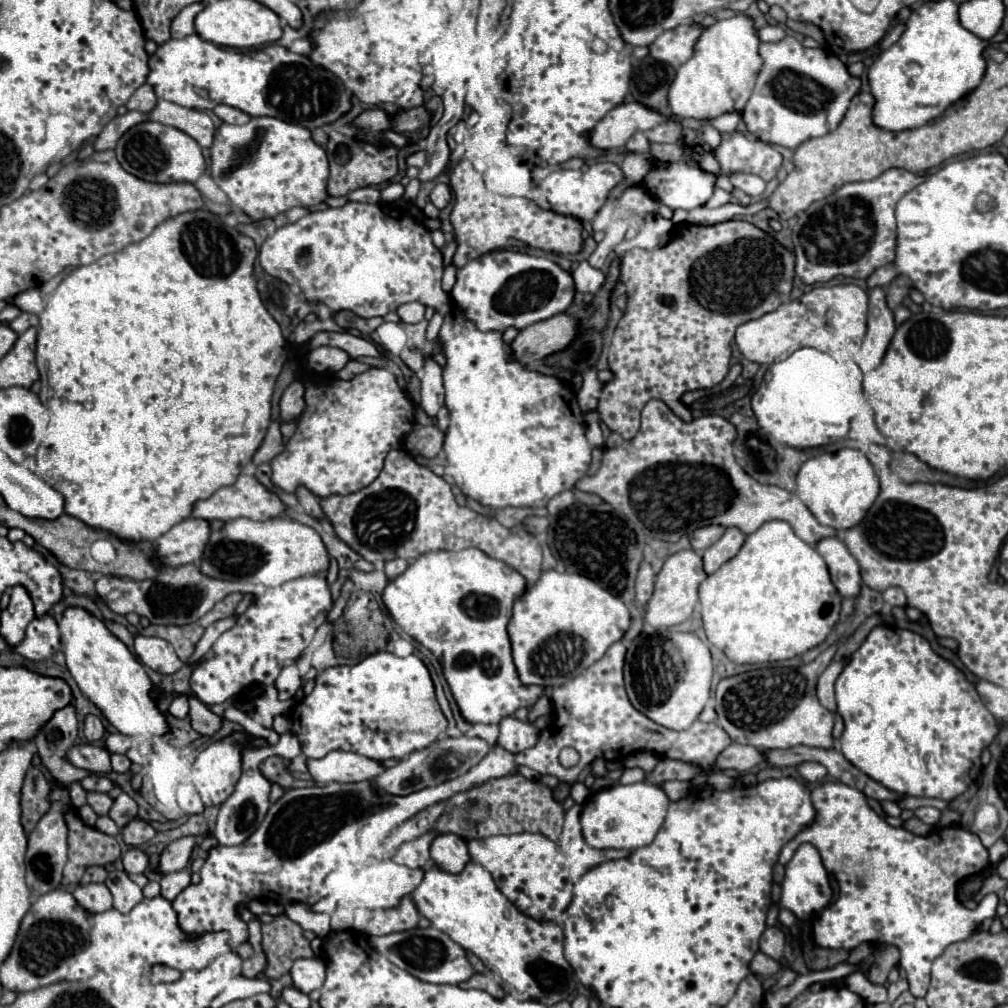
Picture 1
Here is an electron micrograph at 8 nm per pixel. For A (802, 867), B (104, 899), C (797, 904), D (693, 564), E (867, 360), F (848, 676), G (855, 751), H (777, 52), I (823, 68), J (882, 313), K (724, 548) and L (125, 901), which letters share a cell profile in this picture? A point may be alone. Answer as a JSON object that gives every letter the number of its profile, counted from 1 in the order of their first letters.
{"A":1,"B":2,"C":1,"D":3,"E":4,"F":5,"G":5,"H":6,"I":6,"J":4,"K":7,"L":8}

